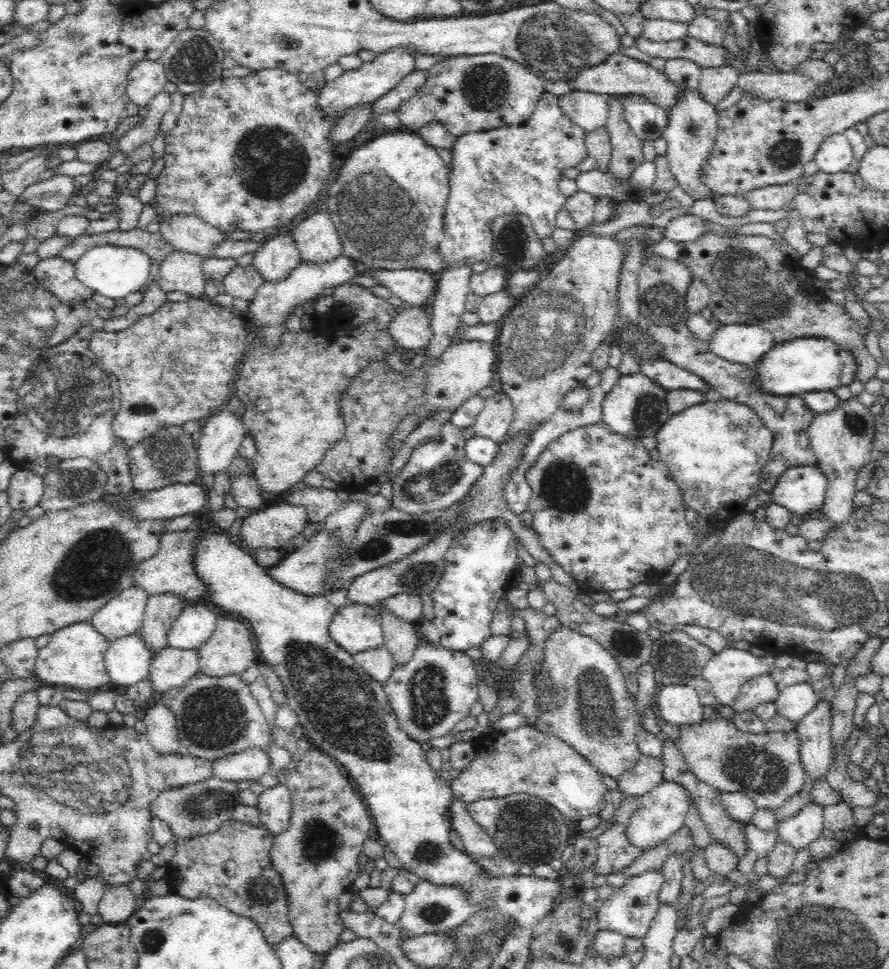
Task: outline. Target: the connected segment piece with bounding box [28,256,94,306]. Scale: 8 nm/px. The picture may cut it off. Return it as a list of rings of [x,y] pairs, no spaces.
[[[58,256],[41,260],[28,270],[60,304],[74,306],[76,302],[90,300],[94,293],[76,278],[73,263],[66,262]]]

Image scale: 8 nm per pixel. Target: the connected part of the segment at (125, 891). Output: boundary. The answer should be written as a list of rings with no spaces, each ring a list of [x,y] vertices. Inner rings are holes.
[[[128,884],[106,886],[99,904],[99,914],[103,924],[124,924],[134,914],[138,905],[139,901]]]

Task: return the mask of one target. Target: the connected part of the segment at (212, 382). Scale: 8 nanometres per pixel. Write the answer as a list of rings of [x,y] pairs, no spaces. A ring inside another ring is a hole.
[[[189,297],[186,301],[164,302],[156,312],[142,316],[120,332],[94,331],[90,350],[98,357],[101,367],[119,380],[121,402],[111,424],[113,433],[131,447],[159,428],[182,425],[189,420],[204,421],[223,408],[229,400],[228,384],[234,376],[238,360],[243,358],[250,337],[245,329],[246,321],[246,317],[211,300]]]

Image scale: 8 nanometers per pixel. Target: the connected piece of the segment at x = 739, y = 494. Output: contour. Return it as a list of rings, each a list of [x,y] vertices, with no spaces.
[[[721,399],[716,402],[704,401],[686,408],[682,412],[671,415],[671,417],[658,429],[655,434],[657,442],[657,450],[659,452],[659,460],[662,461],[676,479],[676,484],[680,489],[682,500],[686,508],[695,510],[698,515],[707,516],[708,524],[724,523],[724,526],[740,512],[744,512],[743,508],[746,504],[747,498],[750,498],[758,489],[760,484],[761,470],[763,469],[766,461],[771,457],[771,448],[773,444],[772,432],[768,430],[768,427],[760,421],[760,417],[752,410],[748,405],[739,403],[733,400]]]

